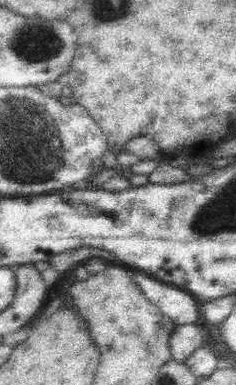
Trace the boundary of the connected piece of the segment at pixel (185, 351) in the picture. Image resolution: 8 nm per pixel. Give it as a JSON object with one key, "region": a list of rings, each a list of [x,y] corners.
{"region":[[[195,323],[174,327],[169,338],[173,361],[185,364],[196,349],[206,345],[202,329],[203,326],[197,326]]]}

